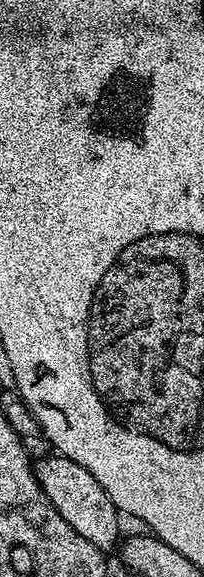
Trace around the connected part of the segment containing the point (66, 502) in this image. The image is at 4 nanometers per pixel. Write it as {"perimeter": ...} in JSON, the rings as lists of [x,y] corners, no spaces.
{"perimeter":[[[63,456],[51,457],[45,462],[37,461],[34,466],[36,478],[40,481],[40,487],[46,492],[50,504],[54,504],[62,520],[66,520],[66,524],[70,524],[70,528],[74,528],[78,536],[90,540],[90,544],[94,544],[100,550],[111,551],[111,546],[115,547],[122,538],[120,511],[112,503],[110,496],[106,496],[102,484],[98,484],[98,480],[94,480],[94,476],[90,476],[90,472],[82,468],[82,464],[74,464],[74,460]]]}

